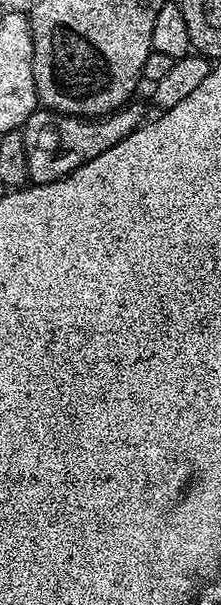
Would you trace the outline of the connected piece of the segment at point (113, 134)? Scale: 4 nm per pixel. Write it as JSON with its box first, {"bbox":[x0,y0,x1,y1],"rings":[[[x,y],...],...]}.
{"bbox":[24,100,145,183],"rings":[[[132,100],[112,114],[98,118],[77,118],[74,114],[58,114],[56,110],[36,108],[24,124],[25,156],[29,156],[29,179],[32,183],[56,182],[71,174],[81,164],[109,152],[113,144],[121,144],[125,136],[138,130],[145,121],[143,106]]]}

